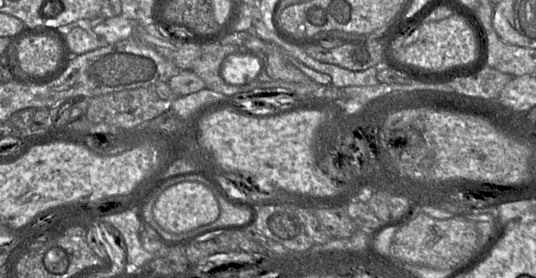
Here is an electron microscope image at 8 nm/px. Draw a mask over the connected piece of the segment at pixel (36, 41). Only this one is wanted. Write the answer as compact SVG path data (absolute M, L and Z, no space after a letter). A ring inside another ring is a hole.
M31 35L19 42L16 57L20 71L25 77L44 80L59 66L61 51L54 38Z

